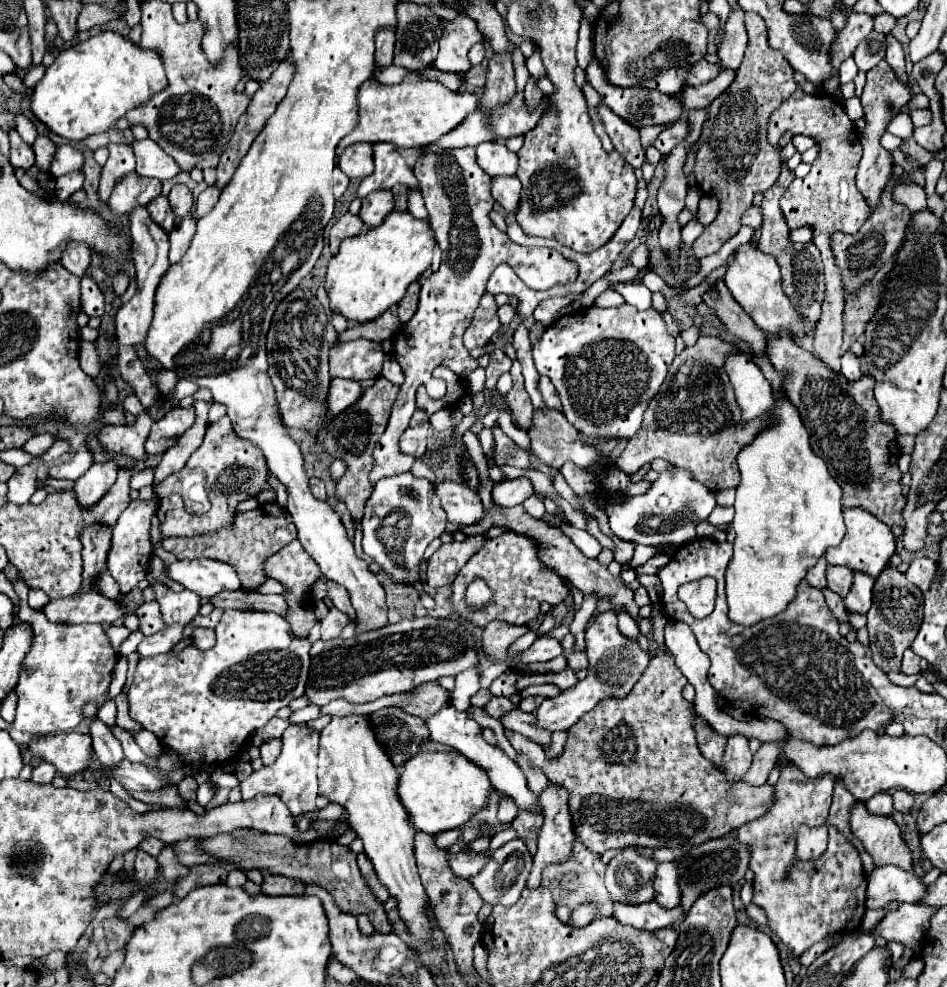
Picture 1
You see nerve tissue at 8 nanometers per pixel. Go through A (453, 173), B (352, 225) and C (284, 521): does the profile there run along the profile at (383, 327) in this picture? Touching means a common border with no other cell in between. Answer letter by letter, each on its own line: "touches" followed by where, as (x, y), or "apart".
A: touches (397, 331)
B: apart
C: apart

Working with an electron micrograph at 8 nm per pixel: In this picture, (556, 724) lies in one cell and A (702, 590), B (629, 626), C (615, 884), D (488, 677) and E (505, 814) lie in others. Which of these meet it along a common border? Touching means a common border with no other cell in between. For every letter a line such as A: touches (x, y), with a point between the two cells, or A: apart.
A: apart
B: touches (620, 632)
C: apart
D: apart
E: apart

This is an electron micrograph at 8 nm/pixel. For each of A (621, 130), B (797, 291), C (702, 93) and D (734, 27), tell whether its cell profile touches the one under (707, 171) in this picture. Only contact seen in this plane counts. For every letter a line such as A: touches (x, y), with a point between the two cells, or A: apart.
A: apart
B: touches (777, 177)
C: touches (723, 91)
D: touches (747, 41)

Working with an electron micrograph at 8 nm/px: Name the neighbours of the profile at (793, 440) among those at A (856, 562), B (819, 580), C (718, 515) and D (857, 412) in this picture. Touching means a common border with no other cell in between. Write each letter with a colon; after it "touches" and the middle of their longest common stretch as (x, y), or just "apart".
A: touches (842, 536)
B: touches (812, 565)
C: touches (734, 514)
D: touches (813, 449)

